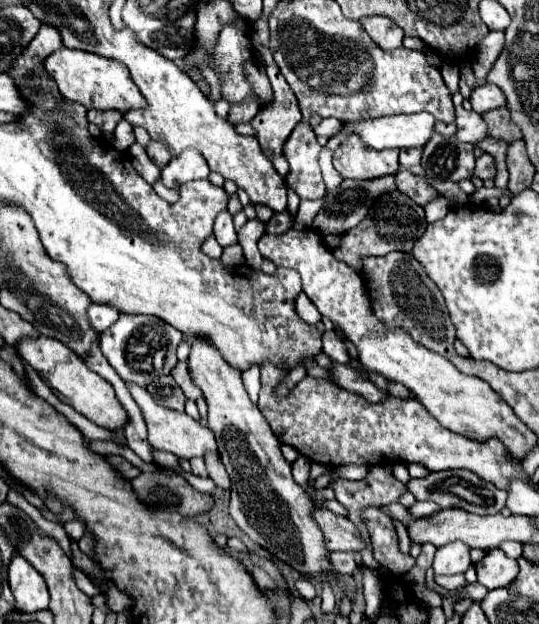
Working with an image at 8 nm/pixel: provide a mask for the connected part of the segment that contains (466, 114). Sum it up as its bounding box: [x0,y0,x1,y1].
[452,90,487,143]

